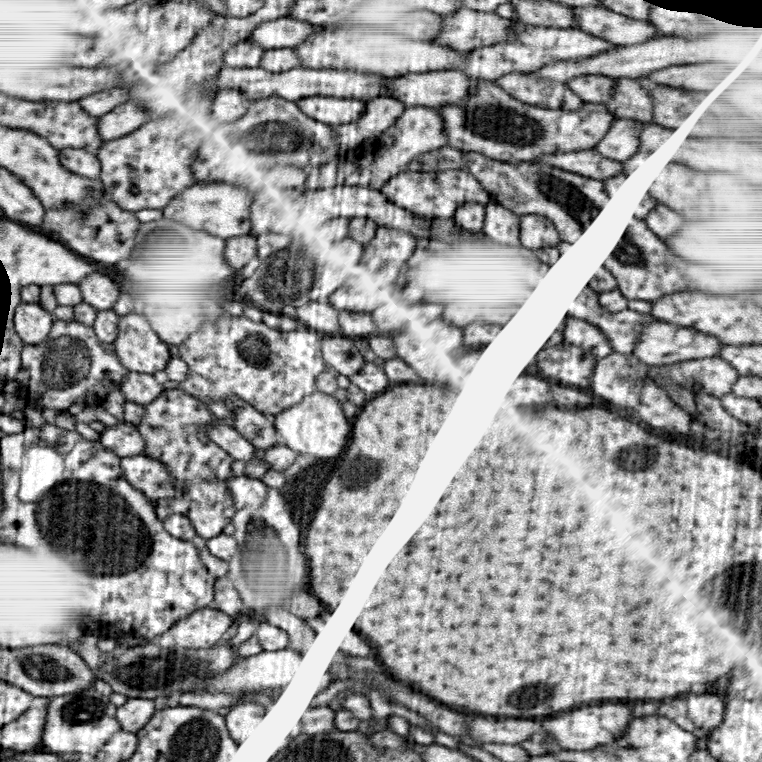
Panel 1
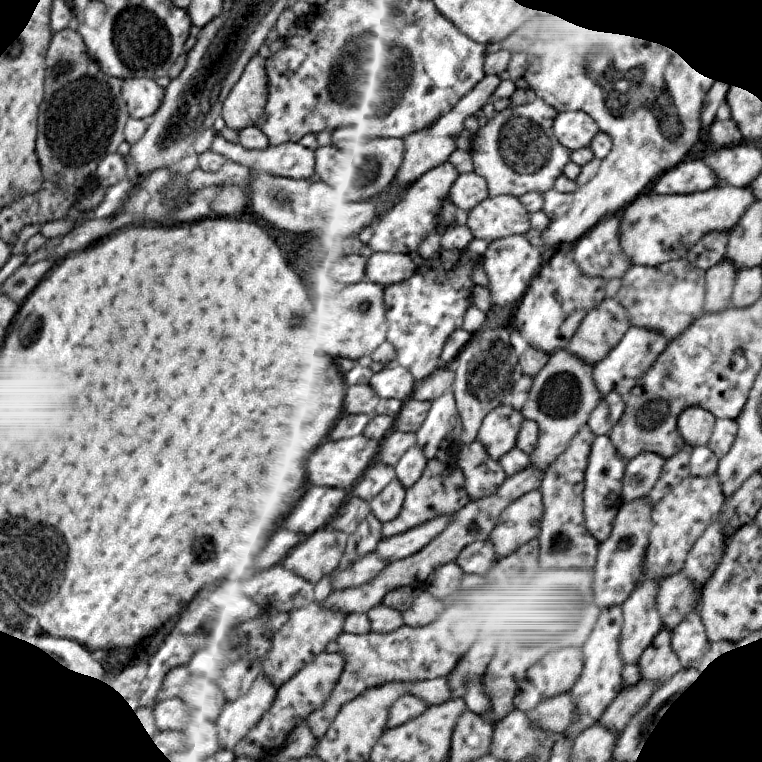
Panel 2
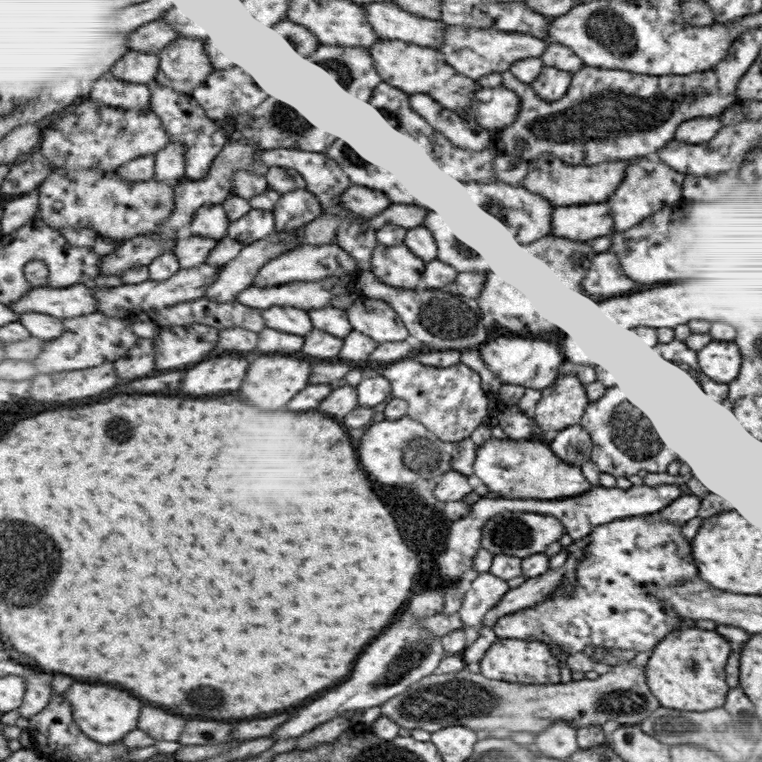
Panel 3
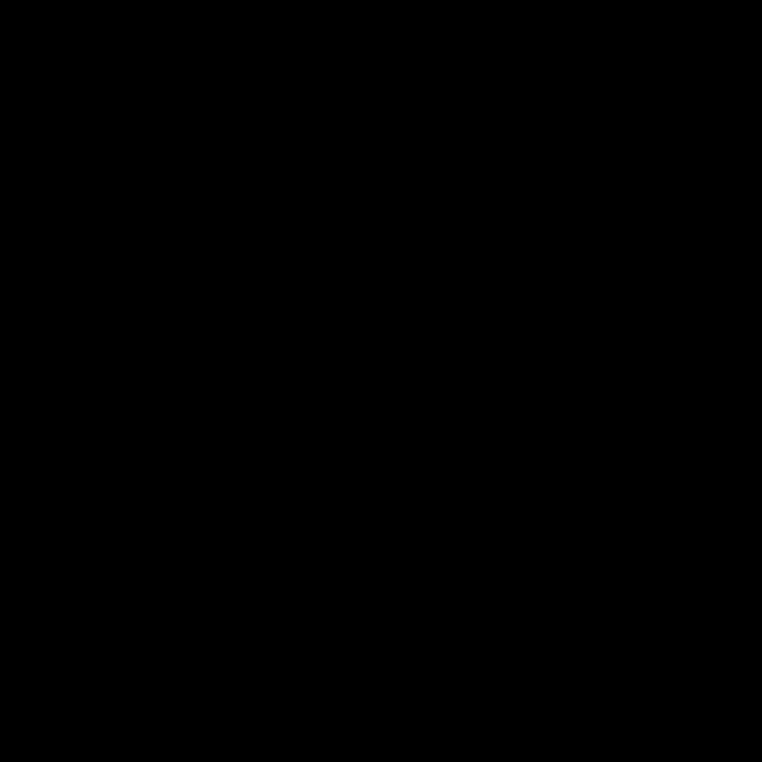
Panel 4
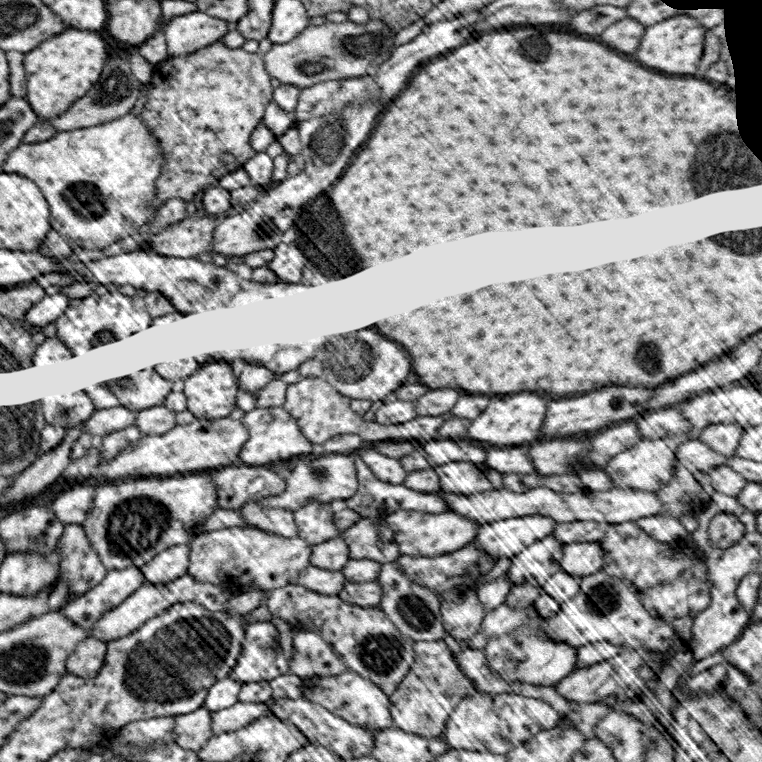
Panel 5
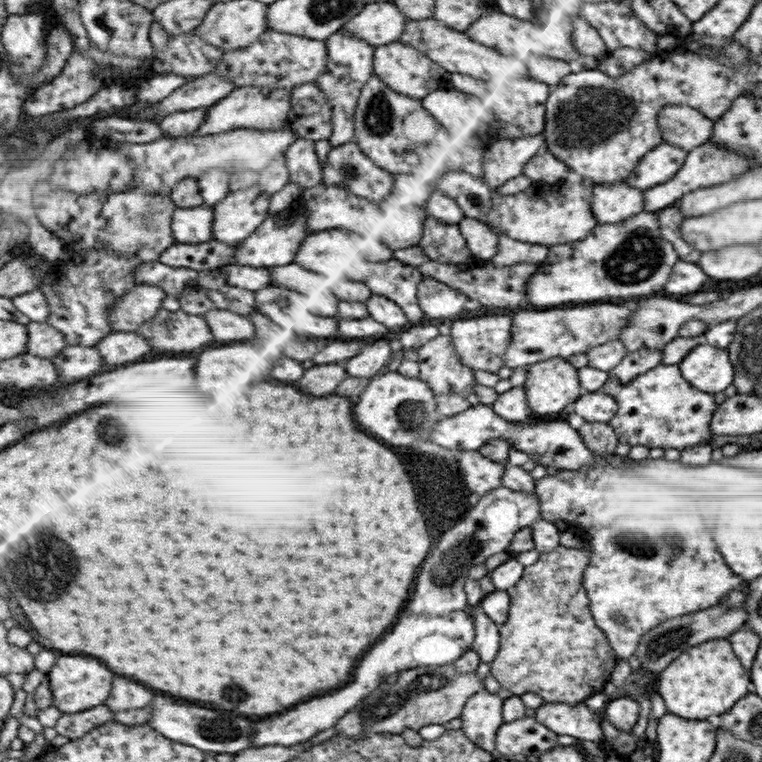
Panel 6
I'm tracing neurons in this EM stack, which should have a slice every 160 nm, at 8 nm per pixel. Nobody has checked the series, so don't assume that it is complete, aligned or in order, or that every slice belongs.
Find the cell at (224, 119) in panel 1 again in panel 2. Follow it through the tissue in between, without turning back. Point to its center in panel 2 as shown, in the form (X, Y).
(697, 422)

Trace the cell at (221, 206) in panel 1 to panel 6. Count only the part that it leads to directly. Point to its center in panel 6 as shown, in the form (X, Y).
(611, 203)

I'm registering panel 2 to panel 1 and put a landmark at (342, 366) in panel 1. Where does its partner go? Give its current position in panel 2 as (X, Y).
(389, 371)

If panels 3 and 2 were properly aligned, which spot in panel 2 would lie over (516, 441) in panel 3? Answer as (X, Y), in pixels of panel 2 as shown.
(434, 243)

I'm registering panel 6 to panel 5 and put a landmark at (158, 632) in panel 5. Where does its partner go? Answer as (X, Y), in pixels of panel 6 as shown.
(615, 150)

